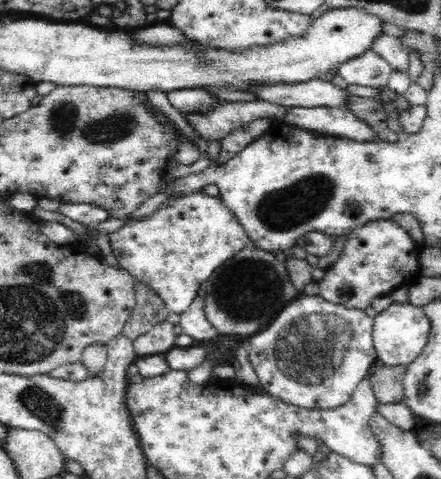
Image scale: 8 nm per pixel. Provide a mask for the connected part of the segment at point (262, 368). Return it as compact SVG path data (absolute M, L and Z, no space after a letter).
M298 295L291 300L267 326L250 335L246 341L250 348L250 362L262 390L280 402L299 408L330 410L344 404L352 396L360 381L368 377L377 361L373 345L373 318L358 309L346 308L324 300L321 295Z

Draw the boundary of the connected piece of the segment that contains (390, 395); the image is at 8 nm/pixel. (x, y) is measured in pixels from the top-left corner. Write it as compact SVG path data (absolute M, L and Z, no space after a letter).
M382 366L369 376L370 387L380 404L396 404L403 396L402 378L407 366Z

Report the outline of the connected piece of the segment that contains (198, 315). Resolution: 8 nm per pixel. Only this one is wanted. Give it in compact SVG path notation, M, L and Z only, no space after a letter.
M201 292L194 296L190 308L179 315L179 325L182 332L190 336L196 344L212 342L218 336L219 332L208 322L206 315L204 315Z

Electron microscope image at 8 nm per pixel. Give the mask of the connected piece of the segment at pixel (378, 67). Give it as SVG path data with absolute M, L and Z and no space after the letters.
M372 48L356 58L342 62L337 72L348 85L380 89L388 85L393 68Z

